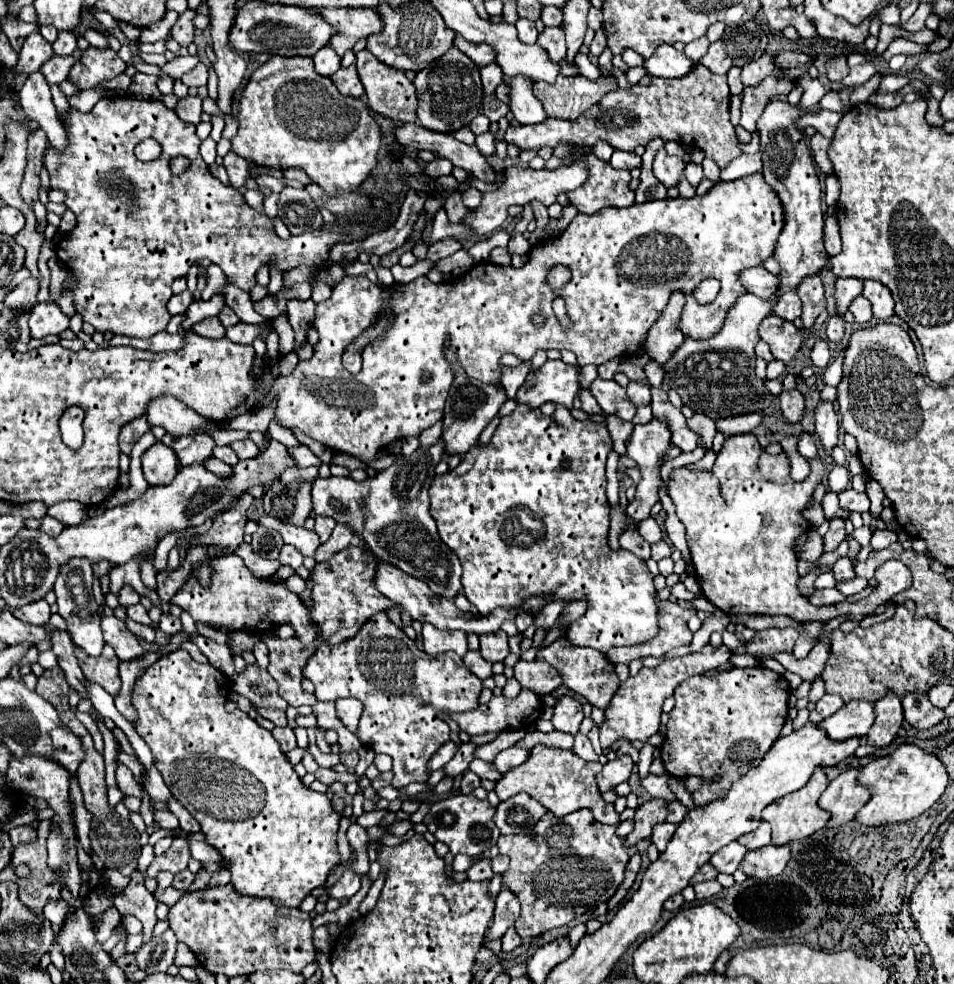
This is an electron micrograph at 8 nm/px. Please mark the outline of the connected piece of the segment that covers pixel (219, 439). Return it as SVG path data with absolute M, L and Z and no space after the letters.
M222 429L222 431L214 431L212 433L217 446L225 446L232 441L238 439L248 439L248 431L234 431L234 429Z

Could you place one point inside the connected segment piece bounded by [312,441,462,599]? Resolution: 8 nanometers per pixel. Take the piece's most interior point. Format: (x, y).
(391, 513)

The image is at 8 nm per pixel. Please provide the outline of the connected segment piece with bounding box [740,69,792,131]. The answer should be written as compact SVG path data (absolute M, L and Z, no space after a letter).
M778 69L770 77L766 77L756 89L746 87L744 93L742 93L742 119L740 119L740 125L746 127L748 131L754 131L756 121L758 121L760 113L764 111L764 107L768 105L772 95L778 95L778 93L786 95L792 89L792 83L790 81L778 81L776 73L778 73Z

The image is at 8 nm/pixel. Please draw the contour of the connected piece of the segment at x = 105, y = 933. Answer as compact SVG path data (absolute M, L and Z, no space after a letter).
M112 906L101 917L101 926L99 926L96 940L99 943L106 941L112 934L114 928L121 923L121 915L118 910Z

